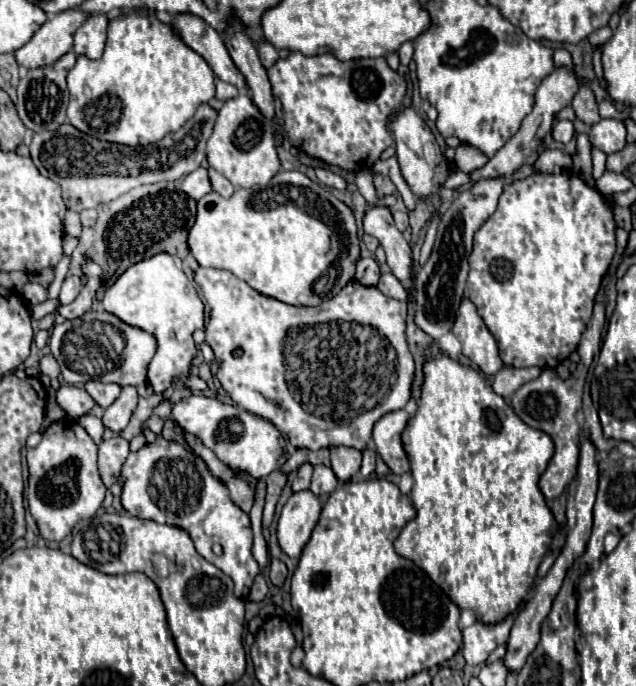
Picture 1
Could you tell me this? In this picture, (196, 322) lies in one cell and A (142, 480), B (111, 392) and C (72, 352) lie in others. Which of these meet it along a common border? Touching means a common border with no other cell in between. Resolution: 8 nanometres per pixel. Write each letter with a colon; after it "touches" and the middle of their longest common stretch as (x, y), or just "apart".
A: apart
B: apart
C: touches (139, 329)

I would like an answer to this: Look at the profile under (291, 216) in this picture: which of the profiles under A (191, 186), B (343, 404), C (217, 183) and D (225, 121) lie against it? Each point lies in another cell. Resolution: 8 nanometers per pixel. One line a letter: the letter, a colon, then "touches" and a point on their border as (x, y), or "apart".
A: touches (204, 195)
B: touches (274, 297)
C: touches (222, 195)
D: touches (259, 185)

